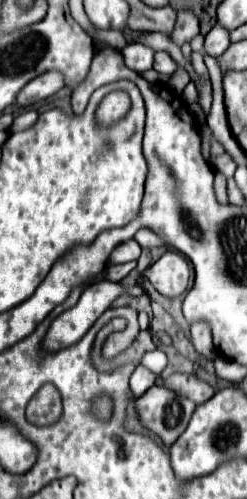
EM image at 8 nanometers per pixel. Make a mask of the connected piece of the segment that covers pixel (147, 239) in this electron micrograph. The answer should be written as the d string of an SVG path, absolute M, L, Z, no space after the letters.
M141 228L141 230L137 230L137 234L135 234L135 240L137 240L137 242L139 242L139 246L143 246L143 248L165 246L163 238L161 238L159 234L155 234L153 230L149 230L149 228Z

